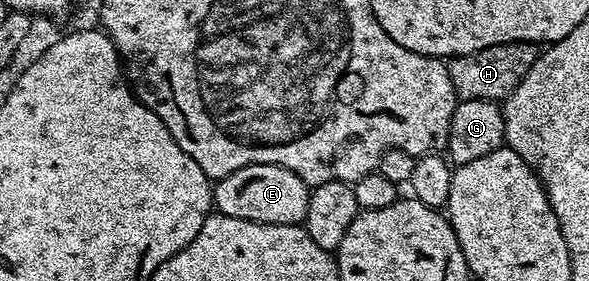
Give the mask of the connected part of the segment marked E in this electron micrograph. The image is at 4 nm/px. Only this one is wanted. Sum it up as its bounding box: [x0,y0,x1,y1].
[213,164,311,226]

